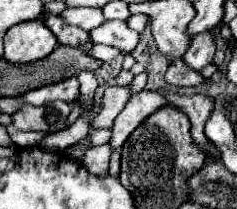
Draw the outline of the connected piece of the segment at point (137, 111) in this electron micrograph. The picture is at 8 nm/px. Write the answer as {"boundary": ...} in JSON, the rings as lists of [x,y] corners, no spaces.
{"boundary":[[[141,90],[137,94],[133,94],[129,98],[129,102],[125,104],[125,108],[119,112],[119,116],[113,122],[113,136],[111,136],[111,150],[117,150],[125,144],[125,140],[129,138],[129,134],[149,116],[153,114],[157,108],[169,104],[163,96],[159,96],[157,92],[147,92]]]}

